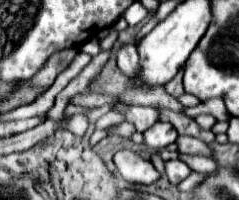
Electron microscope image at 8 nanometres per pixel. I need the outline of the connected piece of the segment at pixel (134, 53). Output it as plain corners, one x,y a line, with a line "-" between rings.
122,44
118,50
118,68
126,76
134,76
138,68
138,50
134,44

